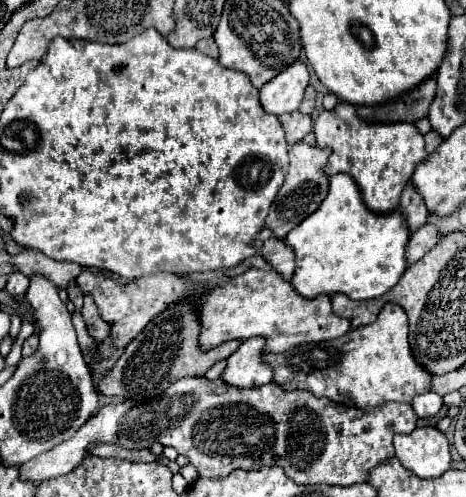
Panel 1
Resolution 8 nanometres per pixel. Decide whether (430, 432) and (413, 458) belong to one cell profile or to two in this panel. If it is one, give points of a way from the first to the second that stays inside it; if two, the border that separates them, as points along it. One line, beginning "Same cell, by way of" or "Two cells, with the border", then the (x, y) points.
Same cell, by way of (427, 439), (418, 445)

